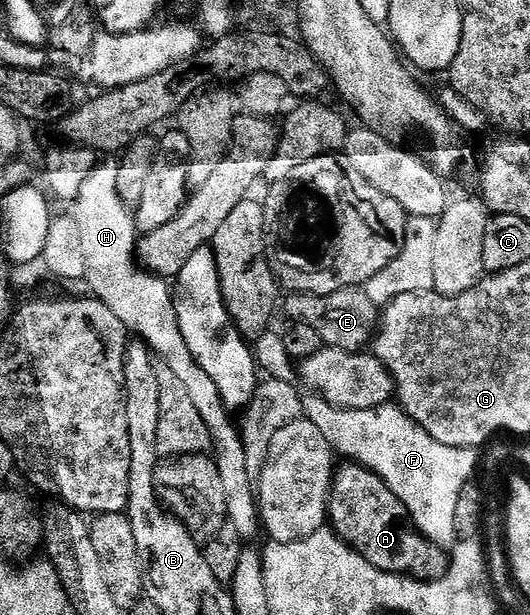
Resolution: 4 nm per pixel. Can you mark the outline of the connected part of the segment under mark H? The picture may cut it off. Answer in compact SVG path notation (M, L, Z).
M100 162L92 169L89 177L85 177L85 185L81 185L81 193L74 200L73 207L73 218L77 221L77 229L81 229L85 253L83 279L91 290L88 292L109 305L128 332L142 339L157 356L158 362L169 365L177 381L185 385L197 413L201 413L201 421L205 421L205 429L209 429L213 458L225 488L227 521L233 525L233 529L237 529L237 533L241 533L245 541L257 538L261 535L257 489L249 477L240 428L236 420L235 423L231 420L234 419L232 412L227 410L225 401L221 401L217 385L213 385L209 373L197 365L193 353L189 353L189 345L185 345L185 337L181 337L173 291L167 288L168 280L144 270L137 262L135 216L132 208L121 201L121 193L117 193L117 166L114 162Z

